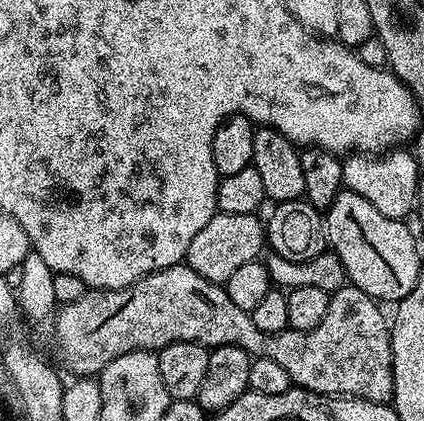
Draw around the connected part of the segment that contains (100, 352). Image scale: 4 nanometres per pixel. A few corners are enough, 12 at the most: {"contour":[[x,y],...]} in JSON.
{"contour":[[186,264],[54,313],[55,352],[94,377],[173,342],[241,346],[309,392],[390,401],[388,317],[365,290],[265,334]]}

